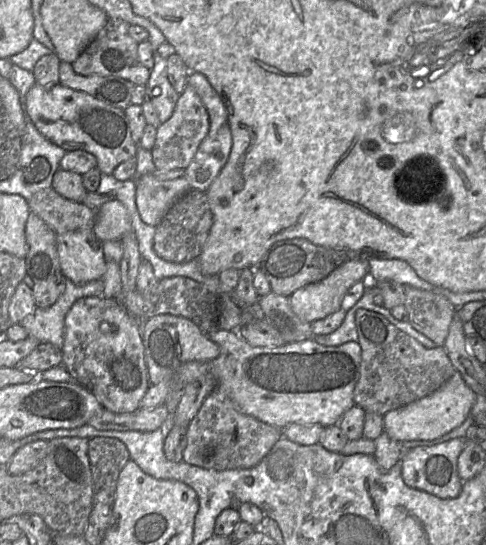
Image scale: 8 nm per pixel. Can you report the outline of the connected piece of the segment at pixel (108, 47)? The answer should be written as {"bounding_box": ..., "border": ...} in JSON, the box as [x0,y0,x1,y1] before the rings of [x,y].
{"bounding_box":[71,19,151,86],"border":[[[108,19],[97,36],[71,64],[73,70],[82,76],[120,77],[132,82],[135,86],[146,86],[151,70],[139,63],[138,43],[129,34],[129,28],[130,24],[124,20]]]}

